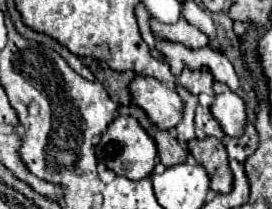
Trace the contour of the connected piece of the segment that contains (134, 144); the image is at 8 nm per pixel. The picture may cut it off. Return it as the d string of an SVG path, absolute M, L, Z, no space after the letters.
M118 116L108 130L102 134L100 144L96 146L96 156L100 162L104 162L110 170L114 170L120 176L126 176L130 180L142 180L148 178L156 166L158 152L152 136L134 120L132 116Z

